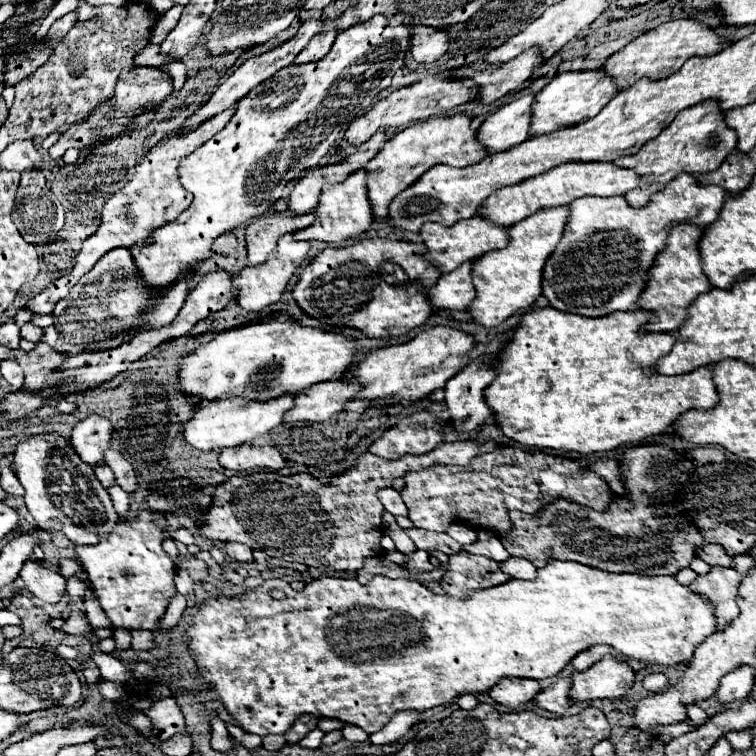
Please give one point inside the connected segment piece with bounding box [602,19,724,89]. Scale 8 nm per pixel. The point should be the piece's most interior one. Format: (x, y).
(657, 53)

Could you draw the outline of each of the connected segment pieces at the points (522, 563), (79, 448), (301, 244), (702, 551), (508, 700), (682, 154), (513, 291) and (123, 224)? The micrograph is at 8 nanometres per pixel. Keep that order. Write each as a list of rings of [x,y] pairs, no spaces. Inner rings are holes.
[[[510,557],[508,561],[500,563],[500,569],[504,569],[504,573],[508,573],[512,579],[536,579],[536,565],[530,563],[528,559],[518,559],[518,557]]]
[[[90,415],[88,419],[80,421],[70,437],[70,443],[76,451],[76,455],[90,467],[106,465],[104,451],[110,447],[114,427],[108,419]]]
[[[284,235],[276,249],[268,255],[268,261],[264,265],[258,265],[258,267],[244,267],[232,281],[234,289],[236,289],[236,301],[240,307],[244,307],[246,311],[262,311],[264,307],[272,305],[272,303],[278,303],[278,299],[282,297],[286,285],[288,285],[288,279],[294,275],[294,271],[298,269],[298,265],[304,261],[306,253],[310,249],[310,243],[308,241],[296,241],[294,235]]]
[[[702,545],[696,549],[696,557],[706,561],[708,565],[720,565],[720,567],[732,567],[734,559],[720,549],[720,545]]]
[[[504,677],[496,681],[496,685],[490,689],[490,697],[504,705],[504,707],[518,707],[522,703],[532,701],[540,693],[540,683],[534,679],[510,679]]]
[[[700,103],[694,107],[688,107],[676,115],[676,119],[648,145],[644,145],[644,151],[638,151],[636,155],[620,157],[614,163],[618,167],[632,169],[636,175],[640,175],[640,187],[628,191],[624,199],[630,207],[644,207],[652,193],[664,189],[668,181],[672,181],[678,173],[710,173],[718,169],[718,165],[726,159],[728,153],[736,149],[736,133],[726,127],[724,113],[720,111],[718,103]]]
[[[566,205],[560,209],[542,209],[540,213],[528,217],[528,221],[522,221],[520,225],[508,229],[510,241],[504,249],[498,249],[496,253],[486,253],[484,257],[480,257],[480,261],[472,263],[472,283],[476,289],[476,297],[468,305],[468,313],[474,323],[488,329],[498,327],[510,315],[530,307],[542,295],[542,269],[564,233],[566,219]]]
[[[232,105],[228,111],[212,117],[212,121],[206,121],[200,129],[180,137],[180,135],[170,135],[166,139],[162,139],[144,159],[140,165],[136,165],[136,175],[132,177],[132,181],[128,181],[128,185],[124,189],[120,189],[118,193],[114,193],[104,209],[102,209],[102,223],[98,227],[98,231],[88,237],[84,243],[82,243],[82,249],[80,253],[76,255],[76,265],[72,269],[72,273],[64,275],[60,281],[62,283],[52,283],[46,291],[42,291],[40,295],[36,295],[34,299],[30,299],[26,303],[26,309],[32,311],[34,315],[52,315],[54,311],[54,305],[66,297],[66,293],[70,291],[70,287],[74,287],[82,275],[86,275],[94,265],[96,261],[106,255],[108,251],[112,249],[118,249],[118,247],[130,247],[134,243],[144,243],[152,229],[164,225],[164,223],[170,223],[174,221],[190,203],[192,203],[192,195],[188,191],[182,189],[180,185],[180,179],[178,179],[178,167],[180,167],[180,161],[194,153],[200,145],[204,145],[212,135],[216,135],[232,117],[234,113],[234,107]]]

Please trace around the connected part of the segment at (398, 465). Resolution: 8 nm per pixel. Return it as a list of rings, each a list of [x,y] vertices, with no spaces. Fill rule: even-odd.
[[[452,441],[452,443],[440,443],[424,455],[402,455],[396,461],[390,461],[372,453],[364,453],[358,457],[356,467],[352,467],[350,471],[342,475],[332,477],[330,483],[322,483],[308,473],[296,473],[290,477],[284,477],[272,471],[262,471],[252,475],[234,475],[224,485],[214,489],[212,505],[208,513],[200,519],[198,533],[212,541],[244,543],[250,549],[260,549],[276,559],[296,561],[308,567],[320,567],[320,569],[324,567],[334,571],[356,573],[358,569],[362,569],[366,557],[380,557],[384,553],[380,545],[384,507],[376,495],[380,489],[390,487],[392,479],[404,477],[410,471],[420,471],[432,465],[468,465],[472,457],[480,453],[490,453],[492,449],[496,449],[494,441],[486,441],[484,445],[476,441]]]

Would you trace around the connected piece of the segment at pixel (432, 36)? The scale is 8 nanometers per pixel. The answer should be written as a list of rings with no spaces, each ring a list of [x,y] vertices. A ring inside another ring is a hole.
[[[416,25],[410,29],[410,55],[418,63],[434,63],[448,49],[448,35],[442,29]]]

